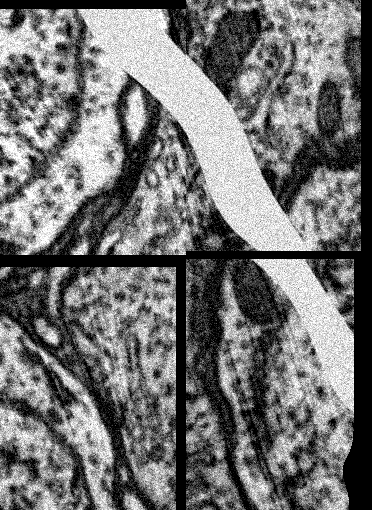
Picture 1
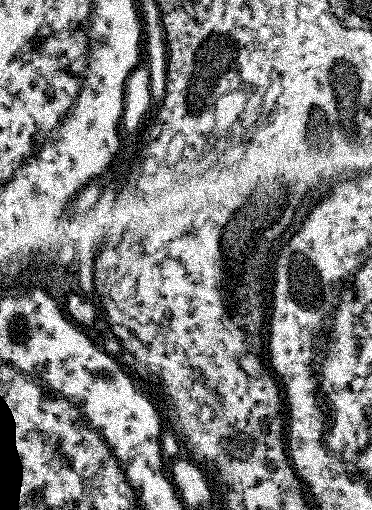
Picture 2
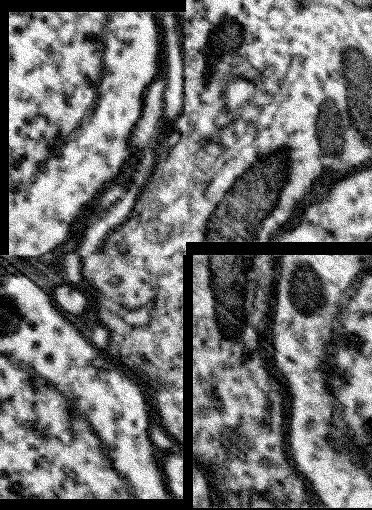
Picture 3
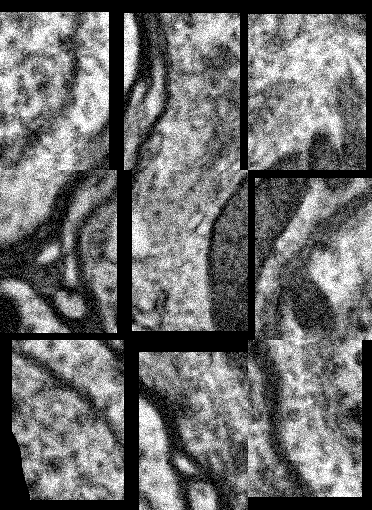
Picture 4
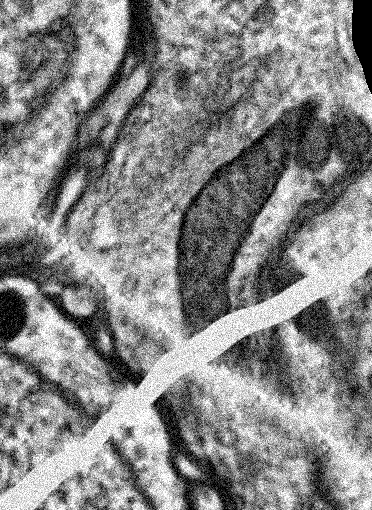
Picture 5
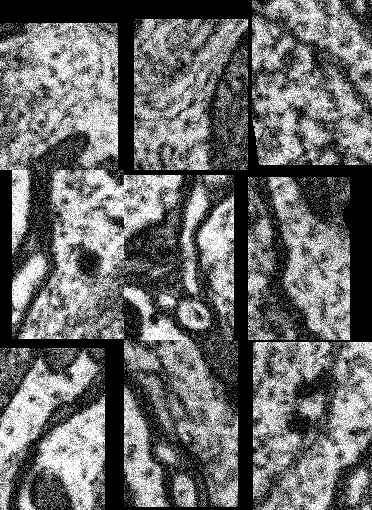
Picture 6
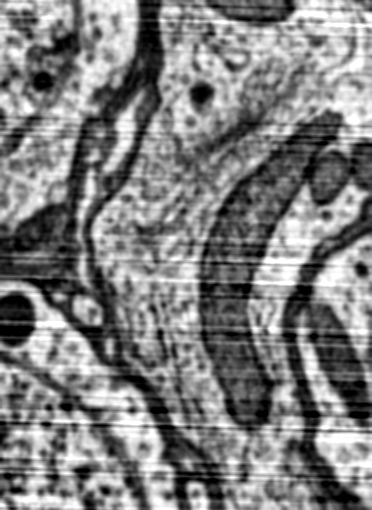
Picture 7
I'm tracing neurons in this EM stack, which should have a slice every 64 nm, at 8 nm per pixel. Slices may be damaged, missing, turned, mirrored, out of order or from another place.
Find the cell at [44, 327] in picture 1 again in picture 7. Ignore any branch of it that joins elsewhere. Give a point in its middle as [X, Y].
[87, 310]

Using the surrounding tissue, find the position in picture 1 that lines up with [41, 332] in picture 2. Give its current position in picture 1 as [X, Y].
[12, 352]

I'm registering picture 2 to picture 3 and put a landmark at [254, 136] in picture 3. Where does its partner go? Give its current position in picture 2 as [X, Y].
[244, 154]

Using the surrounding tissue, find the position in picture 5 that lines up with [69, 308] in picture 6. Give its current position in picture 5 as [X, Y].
[161, 121]

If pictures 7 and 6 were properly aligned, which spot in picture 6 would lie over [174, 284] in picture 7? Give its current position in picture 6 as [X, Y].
[184, 132]

